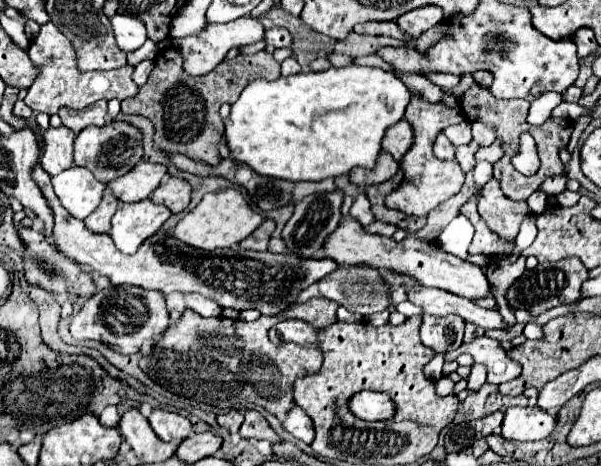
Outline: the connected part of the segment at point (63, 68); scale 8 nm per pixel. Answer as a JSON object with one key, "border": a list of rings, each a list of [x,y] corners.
{"border":[[[48,21],[40,27],[40,33],[30,43],[30,59],[38,67],[38,77],[34,79],[32,87],[28,89],[28,95],[24,97],[24,103],[36,111],[36,113],[48,113],[54,115],[60,111],[60,107],[68,109],[84,109],[92,105],[98,99],[128,99],[138,93],[138,87],[132,81],[134,67],[124,65],[120,69],[112,71],[92,71],[82,73],[76,67],[76,55],[72,43]]]}

